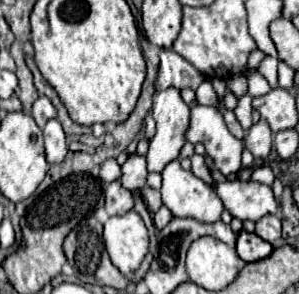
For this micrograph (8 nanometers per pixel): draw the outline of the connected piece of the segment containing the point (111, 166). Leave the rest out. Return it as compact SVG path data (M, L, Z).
M107 159L103 165L101 165L101 181L105 183L111 183L111 181L117 181L119 179L119 163L115 159Z

